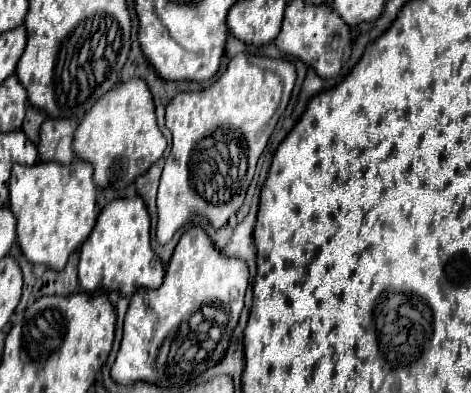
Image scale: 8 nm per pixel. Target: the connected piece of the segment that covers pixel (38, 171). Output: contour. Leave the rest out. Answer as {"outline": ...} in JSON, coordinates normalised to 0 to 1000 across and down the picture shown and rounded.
{"outline":[[[174,405],[149,420],[81,410],[68,425],[30,420],[21,450],[21,537],[38,573],[38,623],[68,674],[93,674],[132,690],[149,644],[157,644],[195,593],[204,537],[204,476],[195,461],[200,425]]]}

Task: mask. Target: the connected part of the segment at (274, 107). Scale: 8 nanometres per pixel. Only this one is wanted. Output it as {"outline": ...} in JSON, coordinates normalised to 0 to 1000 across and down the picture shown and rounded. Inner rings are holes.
{"outline":[[[510,135],[484,160],[480,186],[446,221],[416,237],[382,237],[352,267],[352,323],[369,349],[369,369],[352,405],[335,481],[331,613],[340,623],[352,623],[369,593],[412,552],[433,552],[454,583],[467,583],[493,547],[501,547],[539,450],[548,399],[616,257],[624,206],[624,165],[616,155]]]}

